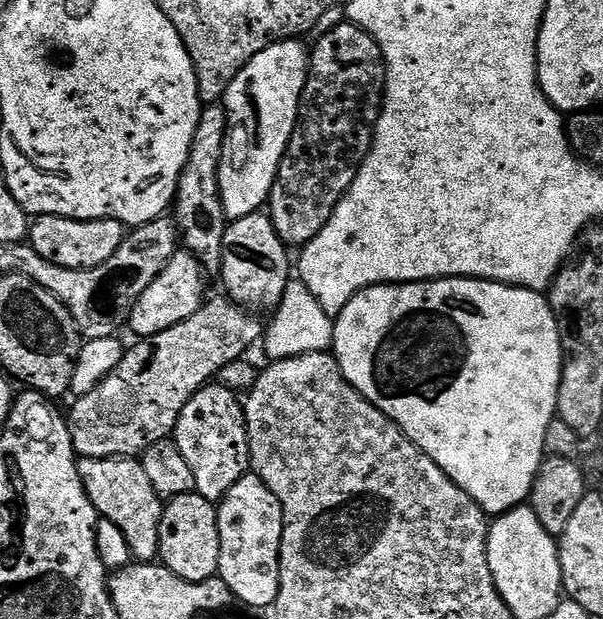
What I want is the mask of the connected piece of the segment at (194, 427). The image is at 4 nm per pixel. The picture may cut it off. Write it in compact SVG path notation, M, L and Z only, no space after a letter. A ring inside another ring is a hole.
M208 383L185 403L185 411L175 424L173 440L193 470L195 492L212 503L222 501L225 494L251 469L247 420L243 414L244 402L235 398L227 385Z

